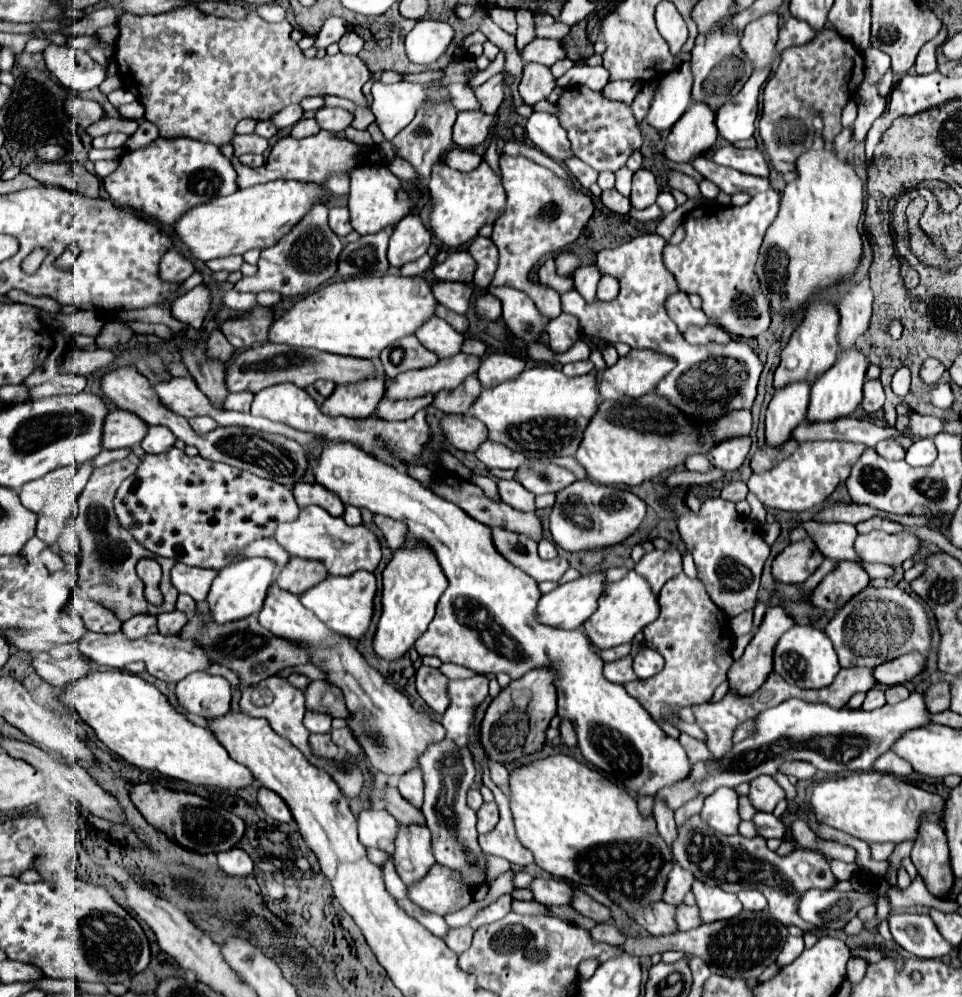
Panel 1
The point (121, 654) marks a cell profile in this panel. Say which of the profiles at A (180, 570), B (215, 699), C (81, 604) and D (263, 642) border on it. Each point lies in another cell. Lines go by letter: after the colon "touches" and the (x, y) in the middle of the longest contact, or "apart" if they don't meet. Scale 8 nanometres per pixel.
A: apart
B: touches (190, 673)
C: touches (103, 633)
D: touches (197, 646)

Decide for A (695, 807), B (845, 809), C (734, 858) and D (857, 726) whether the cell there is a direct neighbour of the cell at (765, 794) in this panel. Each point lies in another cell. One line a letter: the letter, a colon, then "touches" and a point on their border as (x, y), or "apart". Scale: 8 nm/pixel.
A: apart
B: apart
C: apart
D: touches (761, 775)

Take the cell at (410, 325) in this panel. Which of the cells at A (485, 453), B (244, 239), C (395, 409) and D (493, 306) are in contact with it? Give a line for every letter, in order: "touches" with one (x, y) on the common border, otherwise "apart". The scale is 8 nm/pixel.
A: apart
B: apart
C: apart
D: apart

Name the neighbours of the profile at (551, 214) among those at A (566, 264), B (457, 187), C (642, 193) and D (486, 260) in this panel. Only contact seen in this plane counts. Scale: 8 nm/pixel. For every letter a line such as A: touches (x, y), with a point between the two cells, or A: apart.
A: touches (559, 252)
B: touches (505, 200)
C: apart
D: touches (497, 259)

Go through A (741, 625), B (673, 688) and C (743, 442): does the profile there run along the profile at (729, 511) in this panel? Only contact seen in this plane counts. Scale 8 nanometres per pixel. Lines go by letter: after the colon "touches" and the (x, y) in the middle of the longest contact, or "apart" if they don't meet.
A: touches (741, 613)
B: touches (711, 599)
C: apart

